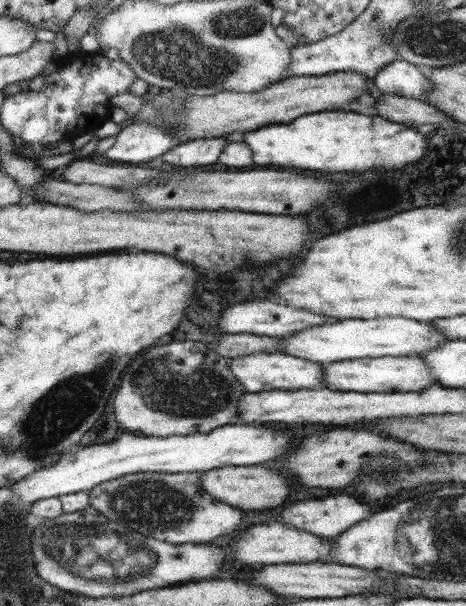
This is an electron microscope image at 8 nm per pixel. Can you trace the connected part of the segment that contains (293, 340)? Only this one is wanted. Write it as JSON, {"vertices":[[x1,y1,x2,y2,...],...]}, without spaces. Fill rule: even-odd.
{"vertices":[[382,317,370,320,344,319,341,323,339,323,340,320,336,321,337,323,327,322,323,325,307,327,279,338,282,353,325,366,333,362,357,358,405,355,419,357,419,354,449,340,435,327,431,327,430,323,421,323,406,317]]}

